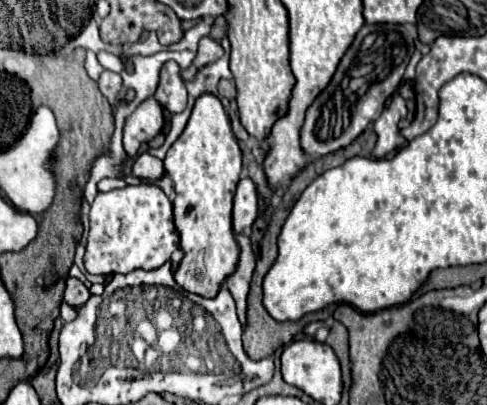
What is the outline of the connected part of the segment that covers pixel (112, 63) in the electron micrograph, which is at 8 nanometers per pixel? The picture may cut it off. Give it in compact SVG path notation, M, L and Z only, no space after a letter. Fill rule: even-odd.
M99 53L99 55L97 55L97 59L99 59L99 63L101 63L105 69L109 69L109 71L115 71L115 73L121 73L121 71L123 71L123 61L121 61L119 57L115 57L115 55ZM103 55L105 55L107 59L101 59Z

